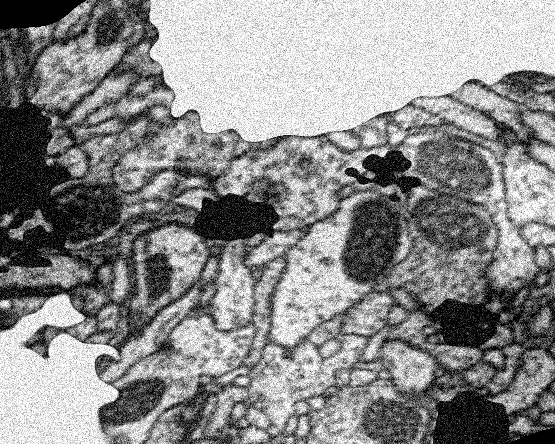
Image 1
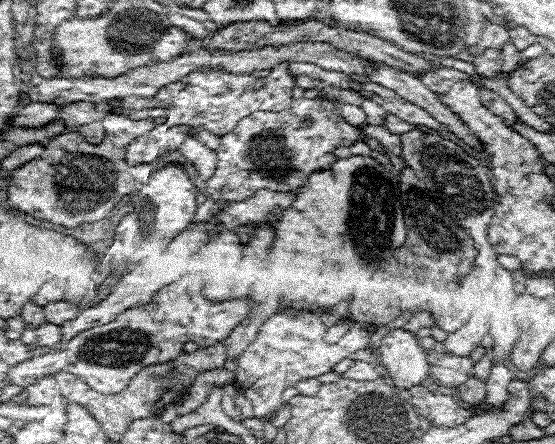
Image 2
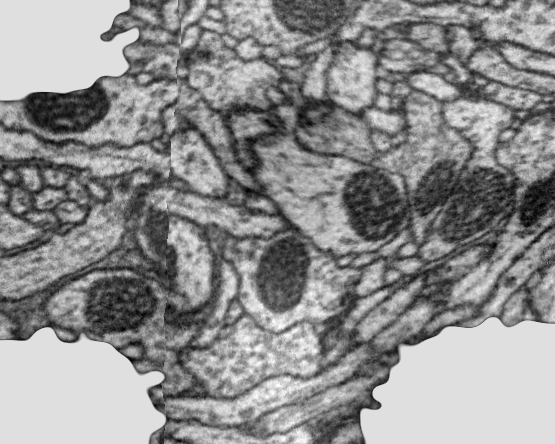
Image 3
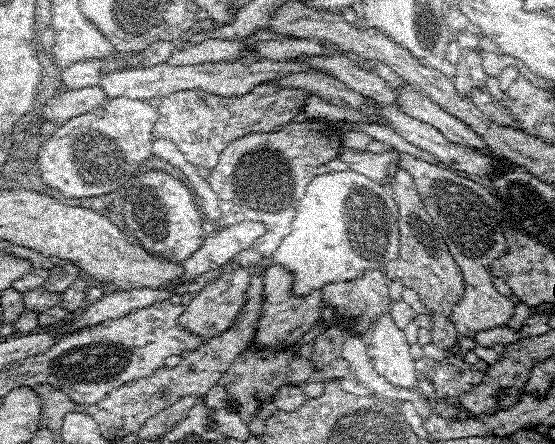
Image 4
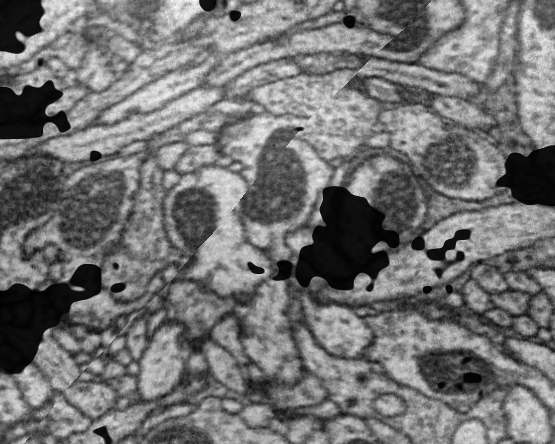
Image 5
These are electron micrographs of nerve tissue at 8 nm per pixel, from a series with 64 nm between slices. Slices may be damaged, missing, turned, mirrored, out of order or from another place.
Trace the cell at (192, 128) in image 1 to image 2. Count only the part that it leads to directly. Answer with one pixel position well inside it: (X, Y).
(214, 103)

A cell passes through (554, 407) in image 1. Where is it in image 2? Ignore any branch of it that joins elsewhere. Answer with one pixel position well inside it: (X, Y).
(527, 431)

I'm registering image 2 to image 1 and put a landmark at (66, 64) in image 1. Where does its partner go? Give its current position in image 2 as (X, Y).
(81, 47)

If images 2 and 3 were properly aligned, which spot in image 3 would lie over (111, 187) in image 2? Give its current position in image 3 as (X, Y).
(147, 289)

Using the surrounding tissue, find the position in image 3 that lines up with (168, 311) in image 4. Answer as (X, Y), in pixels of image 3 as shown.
(146, 135)

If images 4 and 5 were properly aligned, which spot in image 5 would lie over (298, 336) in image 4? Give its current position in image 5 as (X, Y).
(254, 355)

